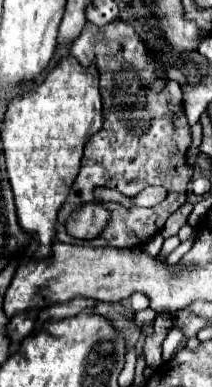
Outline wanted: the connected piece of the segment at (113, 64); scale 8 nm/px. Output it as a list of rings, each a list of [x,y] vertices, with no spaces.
[[[117,18],[115,22],[109,22],[107,26],[95,26],[91,22],[85,24],[81,36],[73,42],[71,46],[71,54],[83,64],[95,64],[99,74],[101,74],[101,98],[107,106],[105,112],[105,120],[103,120],[103,128],[89,138],[87,146],[85,146],[85,154],[83,154],[83,162],[81,162],[81,172],[65,200],[65,204],[59,210],[57,216],[57,238],[65,244],[75,244],[75,238],[67,236],[65,232],[65,220],[67,216],[73,212],[73,208],[77,208],[79,204],[85,202],[95,202],[95,188],[103,186],[103,188],[115,188],[117,192],[121,192],[127,198],[135,198],[141,190],[145,190],[147,186],[163,186],[167,188],[167,198],[151,208],[143,208],[141,212],[129,212],[125,214],[125,218],[117,218],[115,220],[123,220],[123,222],[111,222],[111,230],[103,232],[99,238],[95,238],[91,242],[91,246],[117,246],[117,248],[131,248],[131,246],[143,246],[149,238],[153,238],[155,234],[159,234],[165,226],[165,220],[187,200],[187,182],[193,176],[193,166],[187,164],[185,160],[185,152],[191,144],[191,130],[189,130],[189,122],[183,110],[183,94],[181,94],[181,86],[173,80],[167,78],[167,84],[163,90],[153,90],[151,84],[157,80],[155,74],[155,64],[151,62],[147,48],[141,40],[141,36],[135,32],[135,28],[127,22],[123,22],[121,18]]]

